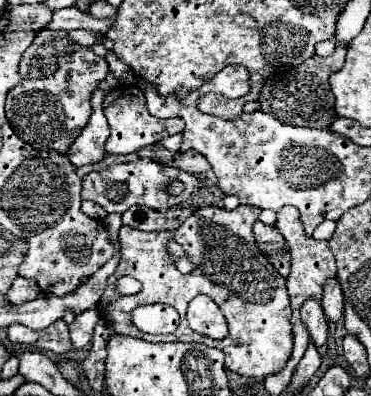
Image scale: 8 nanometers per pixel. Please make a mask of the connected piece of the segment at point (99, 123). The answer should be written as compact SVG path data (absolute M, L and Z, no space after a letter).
M129 70L127 72L127 78L119 80L113 76L113 72L109 72L101 82L99 86L93 90L91 94L91 118L87 122L85 128L81 128L79 136L73 140L73 144L69 146L67 150L67 160L73 164L73 166L85 166L85 164L93 164L93 162L99 162L107 152L103 148L107 136L109 136L109 126L107 126L107 118L103 114L103 108L101 108L101 102L107 94L111 94L119 84L127 82L127 84L133 84L135 80L135 72Z

